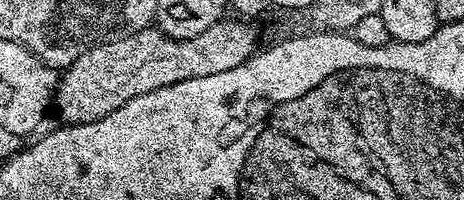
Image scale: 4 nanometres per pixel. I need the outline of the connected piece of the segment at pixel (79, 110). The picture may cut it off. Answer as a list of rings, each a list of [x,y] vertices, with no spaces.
[[[224,17],[209,25],[205,33],[197,33],[197,37],[169,39],[158,27],[152,25],[132,35],[90,47],[58,76],[53,96],[54,110],[59,110],[59,115],[63,118],[60,120],[64,124],[101,121],[101,117],[109,117],[113,109],[121,109],[125,101],[133,101],[133,97],[141,93],[153,93],[153,89],[165,89],[165,85],[177,85],[177,81],[193,81],[193,77],[213,77],[213,73],[237,69],[237,65],[249,61],[249,57],[260,46],[259,31],[255,26],[254,22],[244,21],[239,17]]]

